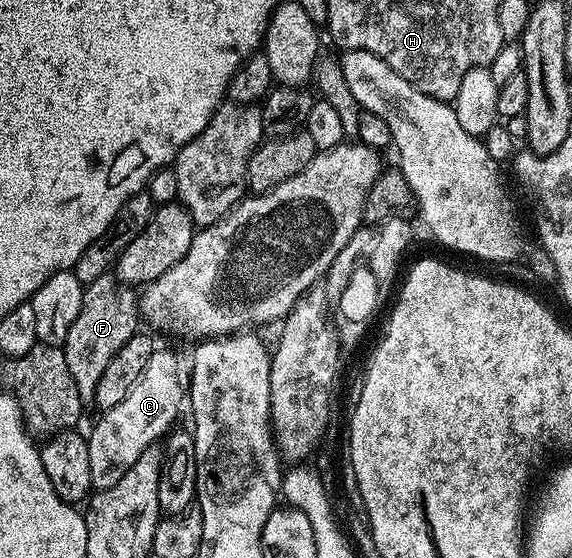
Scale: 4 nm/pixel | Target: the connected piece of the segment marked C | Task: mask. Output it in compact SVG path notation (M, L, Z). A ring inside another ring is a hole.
M154 348L145 373L139 375L127 399L123 399L123 403L118 403L116 407L104 410L100 414L101 418L94 423L93 430L87 433L93 489L109 489L119 483L135 459L139 459L147 447L158 444L174 428L173 420L181 405L183 409L186 397L187 373L184 368L181 370L180 359L169 349Z

